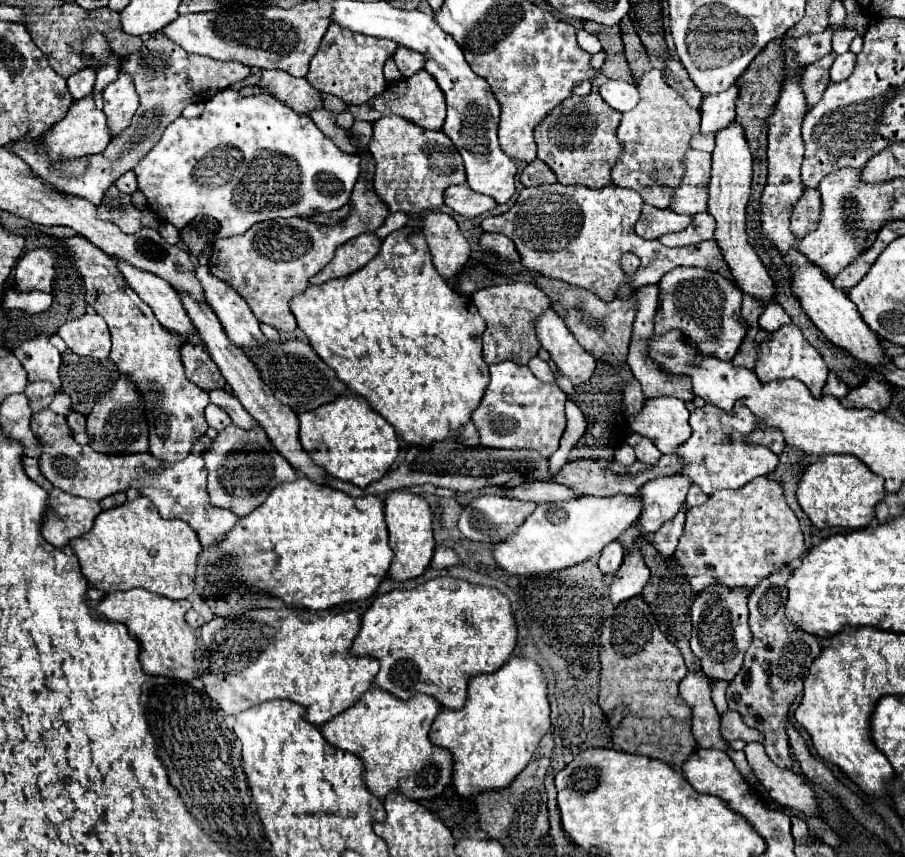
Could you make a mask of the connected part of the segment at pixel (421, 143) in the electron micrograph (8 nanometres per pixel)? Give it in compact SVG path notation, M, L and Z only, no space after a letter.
M390 115L374 123L374 137L368 143L372 157L376 159L374 189L390 211L422 213L436 211L444 205L444 191L450 185L466 183L462 157L454 143L442 131L428 131L412 121Z

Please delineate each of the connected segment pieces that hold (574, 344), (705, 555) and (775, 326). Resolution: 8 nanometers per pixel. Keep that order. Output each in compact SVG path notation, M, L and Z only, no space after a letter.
M546 309L538 317L534 329L538 341L550 353L562 375L566 375L574 385L586 383L590 379L596 367L596 359L574 339L554 309Z
M756 477L742 489L718 489L700 507L686 511L686 527L676 547L674 557L684 567L684 575L692 585L694 593L704 591L712 583L726 587L756 587L774 569L800 559L804 551L804 537L796 515L784 501L782 485L768 477Z
M770 303L770 305L766 305L764 313L762 313L760 319L758 319L760 327L766 329L766 331L778 331L782 325L786 325L786 323L790 323L790 321L792 321L792 319L788 317L788 313L782 309L780 303Z

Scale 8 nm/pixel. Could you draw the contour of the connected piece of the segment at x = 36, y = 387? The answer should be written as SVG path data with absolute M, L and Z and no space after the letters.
M44 381L44 383L28 383L28 387L24 391L24 395L28 395L28 399L30 399L30 407L32 407L34 413L48 407L56 393L58 393L58 389L48 381Z

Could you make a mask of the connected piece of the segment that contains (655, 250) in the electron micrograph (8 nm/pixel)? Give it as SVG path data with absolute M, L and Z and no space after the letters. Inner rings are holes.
M554 183L522 189L508 213L496 217L490 215L480 227L488 233L502 233L510 237L520 253L522 265L528 271L586 287L604 301L614 299L614 291L618 291L618 287L626 281L634 287L658 283L664 273L678 265L710 269L732 281L730 267L726 265L716 239L670 249L660 241L642 241L636 237L634 224L641 210L640 195L626 187L606 185L598 191L590 191L584 185ZM626 251L638 253L642 261L640 271L634 277L626 277L620 269L620 255Z

